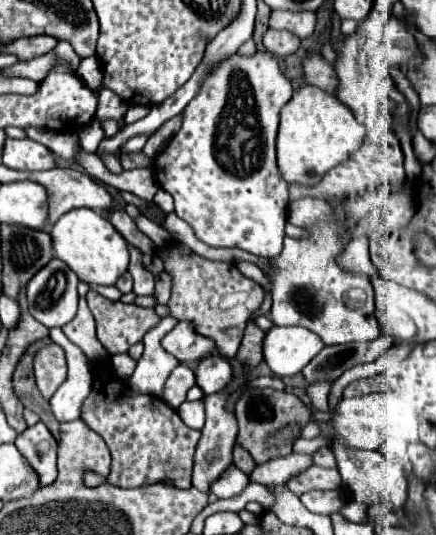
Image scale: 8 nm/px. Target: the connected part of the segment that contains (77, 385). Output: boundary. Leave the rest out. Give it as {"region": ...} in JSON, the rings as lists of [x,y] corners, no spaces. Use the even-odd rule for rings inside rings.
{"region":[[[61,328],[51,330],[51,340],[57,342],[65,354],[67,354],[67,366],[69,366],[69,376],[67,380],[59,386],[59,390],[51,398],[51,410],[53,416],[59,422],[69,422],[77,420],[81,416],[81,404],[91,392],[91,362],[83,354],[79,346],[75,346]]]}

